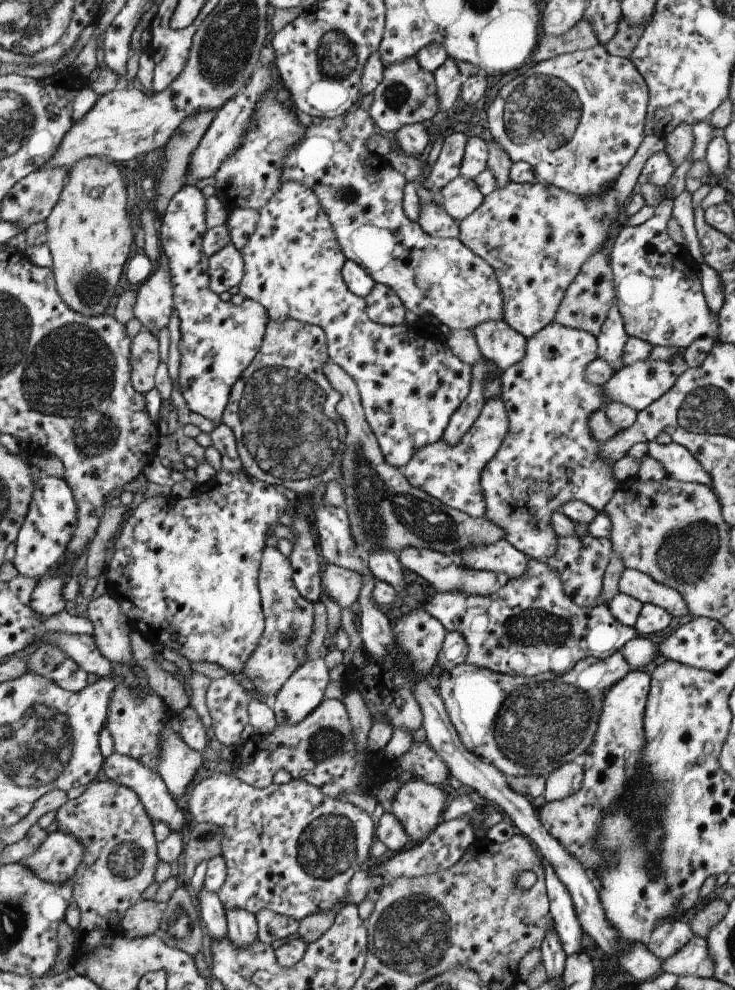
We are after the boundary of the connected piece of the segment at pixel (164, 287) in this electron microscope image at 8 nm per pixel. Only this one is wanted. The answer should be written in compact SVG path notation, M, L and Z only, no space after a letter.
M162 251L159 252L159 264L154 267L149 278L136 288L132 313L145 330L153 336L169 322L173 310L171 272L169 260Z

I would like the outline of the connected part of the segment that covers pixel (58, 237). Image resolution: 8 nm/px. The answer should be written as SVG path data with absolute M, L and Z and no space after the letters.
M92 155L79 159L68 168L57 202L44 220L45 244L51 254L50 269L57 294L69 309L83 316L105 312L129 256L133 235L121 169L105 157Z

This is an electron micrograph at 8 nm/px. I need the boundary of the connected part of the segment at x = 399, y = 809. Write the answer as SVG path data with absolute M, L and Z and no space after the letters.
M413 776L395 792L389 812L405 830L409 843L415 844L425 840L442 821L441 812L450 796L450 791Z

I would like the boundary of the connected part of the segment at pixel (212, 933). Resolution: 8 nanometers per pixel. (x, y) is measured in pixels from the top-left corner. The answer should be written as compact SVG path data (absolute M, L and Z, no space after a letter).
M201 886L197 892L196 901L198 902L200 918L205 926L207 942L221 940L223 936L226 936L226 920L217 892L207 892Z

